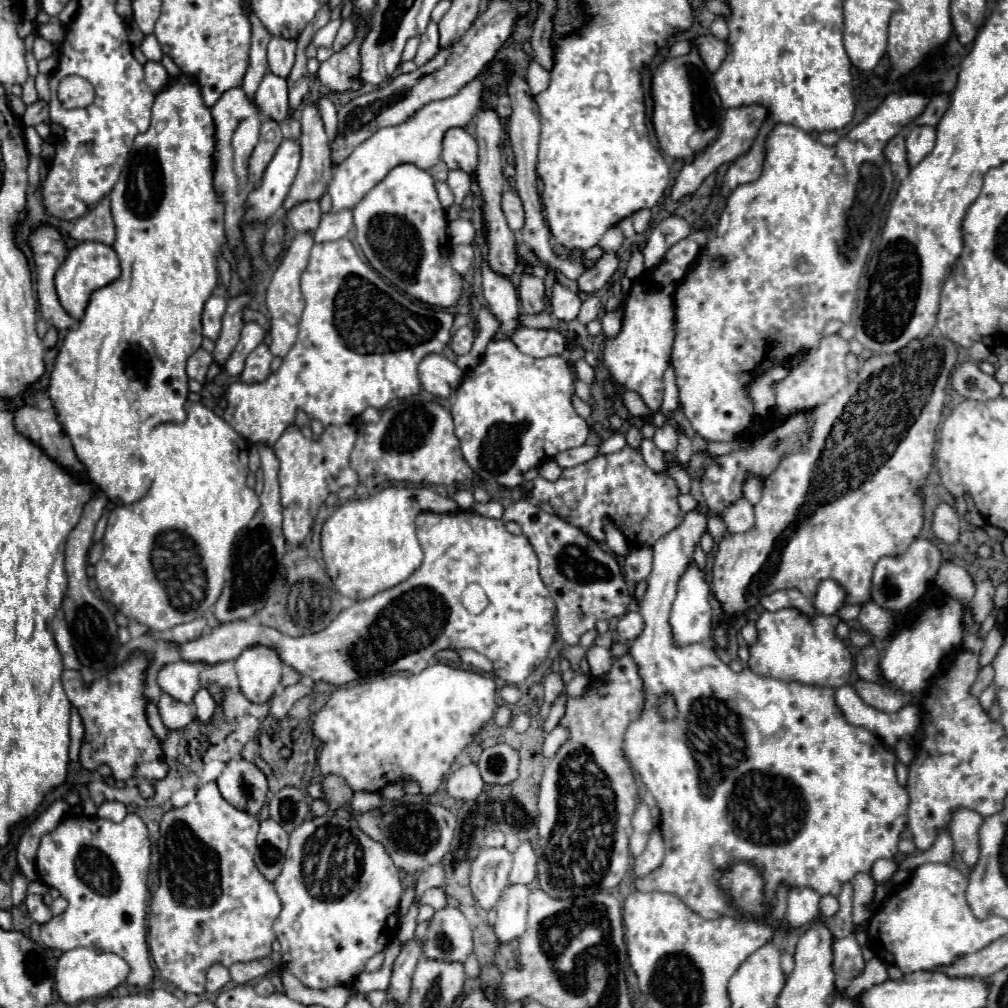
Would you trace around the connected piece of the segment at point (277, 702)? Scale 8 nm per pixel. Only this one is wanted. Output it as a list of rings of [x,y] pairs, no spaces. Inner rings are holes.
[[[302,682],[282,688],[276,696],[272,696],[270,700],[270,716],[274,716],[276,720],[284,720],[290,712],[290,708],[294,706],[296,700],[304,698],[310,692],[310,686],[304,686]]]

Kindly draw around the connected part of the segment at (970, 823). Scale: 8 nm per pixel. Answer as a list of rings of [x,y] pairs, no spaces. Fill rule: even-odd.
[[[966,808],[956,810],[948,826],[948,832],[954,840],[954,850],[962,856],[968,868],[974,868],[980,858],[980,844],[978,844],[980,826],[982,826],[982,816]]]

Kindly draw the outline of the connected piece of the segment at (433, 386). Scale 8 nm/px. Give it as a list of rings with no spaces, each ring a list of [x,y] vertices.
[[[428,354],[418,366],[422,388],[440,398],[448,398],[462,382],[462,376],[464,372],[442,354]]]

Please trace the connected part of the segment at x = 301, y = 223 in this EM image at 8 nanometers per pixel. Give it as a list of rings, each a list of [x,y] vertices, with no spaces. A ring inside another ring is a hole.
[[[302,202],[288,212],[288,222],[298,234],[314,232],[320,224],[320,218],[322,218],[322,210],[318,202]]]

